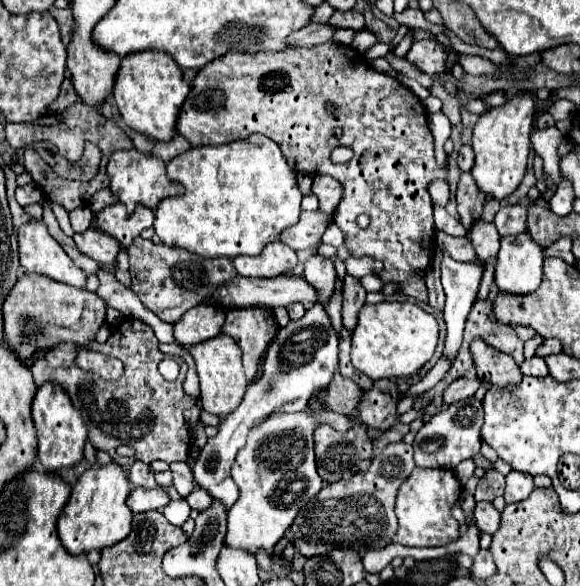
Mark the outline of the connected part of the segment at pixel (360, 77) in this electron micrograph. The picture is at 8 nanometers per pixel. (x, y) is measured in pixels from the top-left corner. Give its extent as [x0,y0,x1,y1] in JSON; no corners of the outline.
[178,41,446,301]

